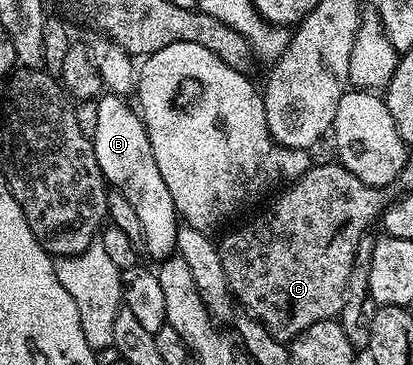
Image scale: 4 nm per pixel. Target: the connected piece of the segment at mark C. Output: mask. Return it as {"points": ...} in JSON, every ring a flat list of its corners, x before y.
{"points":[[312,164,305,175,290,182,278,194,280,197,260,217,225,234,223,241,218,242,221,267,225,267,232,298,238,304,240,301,250,316,261,321,273,339,284,343,290,343,305,327,313,327,313,323,338,318,345,303,349,271,355,265,357,243,368,236,367,228,382,218,384,209,393,200,391,192,387,187,374,189,372,185,363,185,344,165]]}

